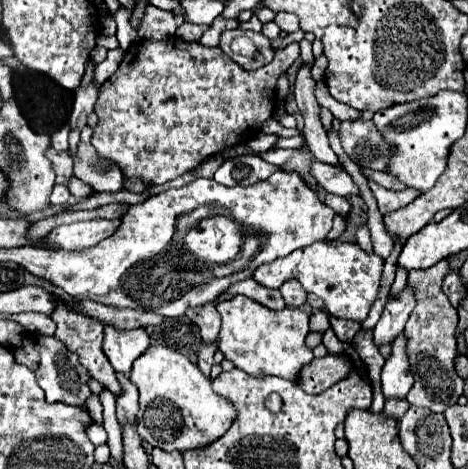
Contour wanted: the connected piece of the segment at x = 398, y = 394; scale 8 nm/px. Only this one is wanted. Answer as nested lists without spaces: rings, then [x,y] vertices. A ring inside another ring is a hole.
[[[401,334],[393,342],[393,354],[389,360],[385,360],[383,372],[381,372],[381,392],[383,396],[405,400],[409,390],[413,388],[413,376],[409,372],[409,362],[405,354],[405,336]]]

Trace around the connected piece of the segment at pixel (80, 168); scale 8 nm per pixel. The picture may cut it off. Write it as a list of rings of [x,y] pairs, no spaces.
[[[79,142],[79,160],[75,160],[75,176],[83,180],[85,184],[93,186],[97,192],[119,192],[123,190],[123,174],[117,166],[111,166],[111,160],[101,158],[91,144],[81,144]]]

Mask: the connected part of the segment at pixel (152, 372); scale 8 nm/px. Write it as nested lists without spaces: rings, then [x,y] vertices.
[[[149,346],[149,350],[133,362],[129,378],[139,390],[137,434],[151,446],[167,452],[201,448],[223,436],[235,420],[231,402],[213,392],[211,380],[201,374],[197,364],[167,346]]]

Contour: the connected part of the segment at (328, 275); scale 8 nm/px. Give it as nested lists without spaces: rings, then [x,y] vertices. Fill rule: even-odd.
[[[315,242],[313,246],[307,246],[307,248],[301,248],[301,250],[295,250],[293,254],[285,256],[285,258],[277,258],[269,264],[263,264],[255,270],[253,278],[261,284],[261,286],[267,286],[267,288],[279,288],[285,280],[291,280],[291,278],[297,278],[303,288],[307,292],[313,292],[317,294],[319,298],[323,298],[325,302],[325,308],[331,316],[335,318],[345,318],[345,320],[355,320],[355,322],[363,322],[373,306],[373,302],[377,300],[379,296],[379,290],[381,290],[381,276],[383,276],[383,258],[375,252],[365,252],[361,246],[357,246],[357,242],[339,242],[339,244],[327,244],[327,242]]]

